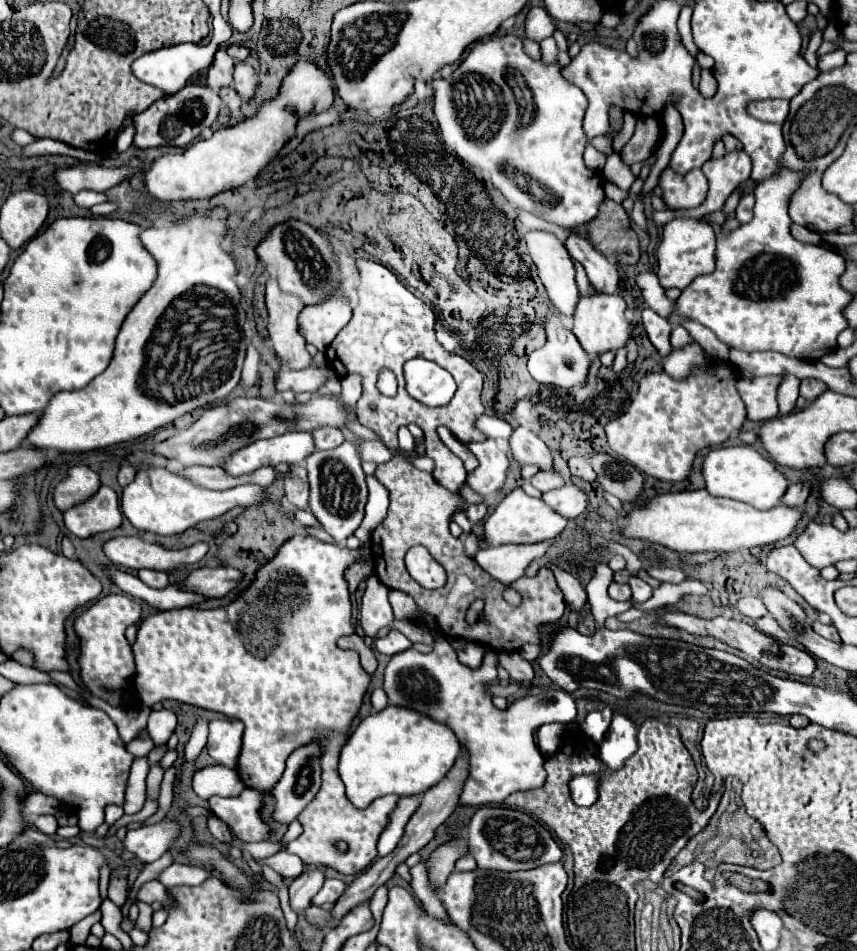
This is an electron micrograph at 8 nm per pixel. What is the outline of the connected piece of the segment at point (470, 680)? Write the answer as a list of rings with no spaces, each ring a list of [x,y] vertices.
[[[438,638],[434,644],[434,650],[430,654],[420,654],[414,648],[408,648],[404,652],[398,652],[392,656],[390,664],[386,666],[384,674],[384,692],[388,694],[390,704],[400,704],[414,708],[438,722],[448,724],[454,734],[464,742],[464,746],[470,752],[470,778],[464,784],[460,804],[468,806],[482,806],[482,804],[502,804],[508,794],[518,790],[534,790],[544,784],[546,772],[544,772],[544,758],[534,744],[534,732],[548,722],[560,722],[570,724],[576,718],[576,702],[572,694],[564,690],[542,690],[538,694],[530,694],[526,698],[520,698],[512,702],[506,710],[498,710],[492,704],[492,698],[486,694],[488,682],[496,680],[498,676],[498,654],[488,652],[484,656],[484,662],[478,670],[472,670],[458,662],[454,648],[448,644],[448,640]]]

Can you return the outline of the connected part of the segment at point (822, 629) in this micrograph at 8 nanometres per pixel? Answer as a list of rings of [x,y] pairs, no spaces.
[[[812,622],[812,628],[814,628],[820,636],[824,636],[824,638],[828,638],[828,640],[834,640],[834,642],[840,640],[838,630],[836,630],[834,626],[826,626],[826,624],[820,624],[820,622]]]

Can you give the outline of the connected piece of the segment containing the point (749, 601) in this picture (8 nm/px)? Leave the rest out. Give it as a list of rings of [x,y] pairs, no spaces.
[[[748,596],[748,598],[738,600],[736,606],[738,606],[738,610],[740,610],[744,616],[748,616],[748,618],[752,618],[752,620],[758,620],[758,618],[762,618],[762,616],[768,614],[768,610],[766,610],[766,606],[762,604],[760,598]]]

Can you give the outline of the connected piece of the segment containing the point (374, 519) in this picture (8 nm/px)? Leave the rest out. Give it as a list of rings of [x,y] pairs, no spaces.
[[[368,476],[368,490],[370,490],[370,496],[366,504],[366,516],[358,526],[358,530],[354,532],[354,536],[362,544],[368,544],[372,532],[386,518],[386,510],[388,510],[388,490],[374,476]]]

